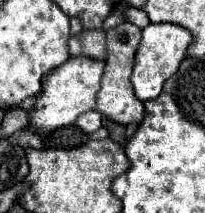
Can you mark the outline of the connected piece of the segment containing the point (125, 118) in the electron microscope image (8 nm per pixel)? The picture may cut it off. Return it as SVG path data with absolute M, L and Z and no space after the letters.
M120 23L118 27L106 31L106 35L108 35L108 57L106 57L106 69L102 75L102 87L98 93L96 111L122 125L130 125L130 123L138 125L144 119L144 103L134 95L130 75L132 75L132 67L134 67L136 49L142 39L142 29L132 23Z

